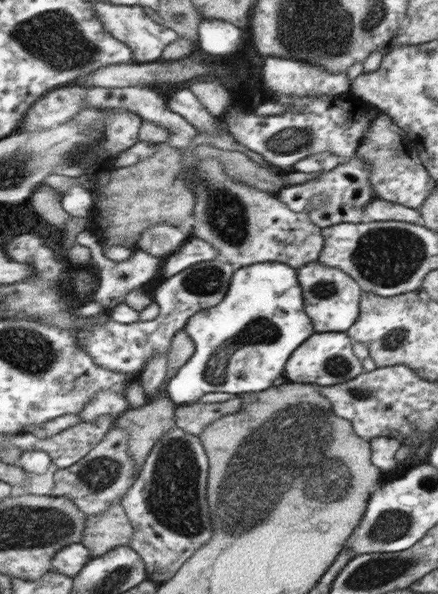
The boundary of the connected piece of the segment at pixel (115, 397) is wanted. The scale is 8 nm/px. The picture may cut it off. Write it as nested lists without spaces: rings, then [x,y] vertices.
[[[100,391],[90,399],[84,408],[79,412],[79,417],[82,422],[94,422],[97,418],[101,418],[106,414],[120,415],[124,411],[128,410],[129,404],[126,401],[124,391],[118,391],[118,393],[112,393],[112,391]]]

